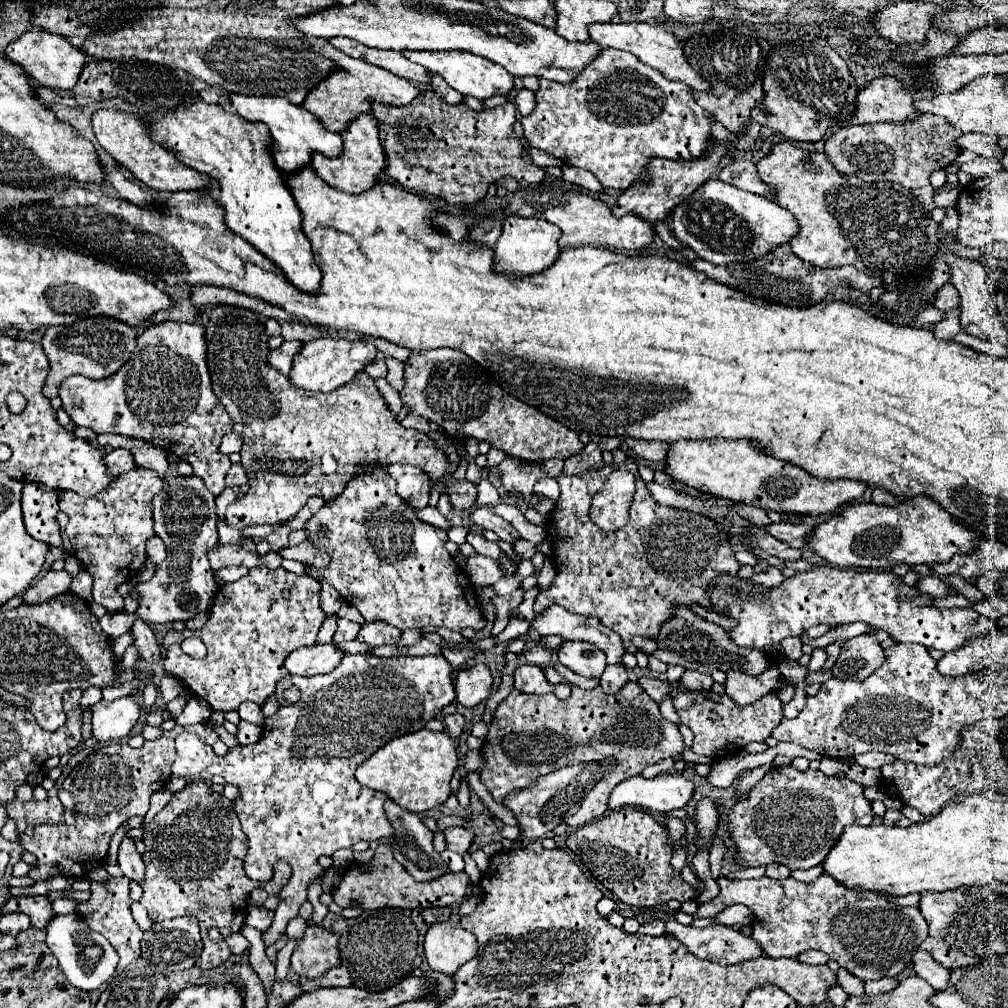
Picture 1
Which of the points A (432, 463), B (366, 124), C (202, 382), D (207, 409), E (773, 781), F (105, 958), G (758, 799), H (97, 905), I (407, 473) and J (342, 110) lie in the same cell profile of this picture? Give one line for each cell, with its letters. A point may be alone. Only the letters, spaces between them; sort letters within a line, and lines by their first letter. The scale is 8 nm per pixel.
A
B
C D
E G
F
H
I
J

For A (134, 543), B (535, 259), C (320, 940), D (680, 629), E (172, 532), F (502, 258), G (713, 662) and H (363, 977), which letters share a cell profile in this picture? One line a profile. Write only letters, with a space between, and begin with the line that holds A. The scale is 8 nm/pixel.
A
B F
C
D G
E
H

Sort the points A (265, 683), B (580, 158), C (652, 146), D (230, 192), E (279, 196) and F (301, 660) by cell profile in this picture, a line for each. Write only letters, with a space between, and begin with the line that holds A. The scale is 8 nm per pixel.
A
B C
D E
F

